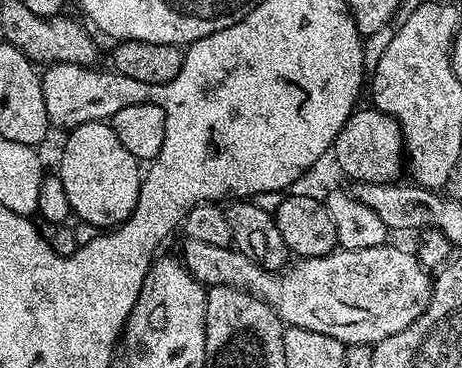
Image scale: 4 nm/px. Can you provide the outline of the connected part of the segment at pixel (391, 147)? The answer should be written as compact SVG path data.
M355 110L344 129L340 129L332 148L332 159L354 183L393 183L401 180L404 175L404 148L400 125L383 111L362 110Z

